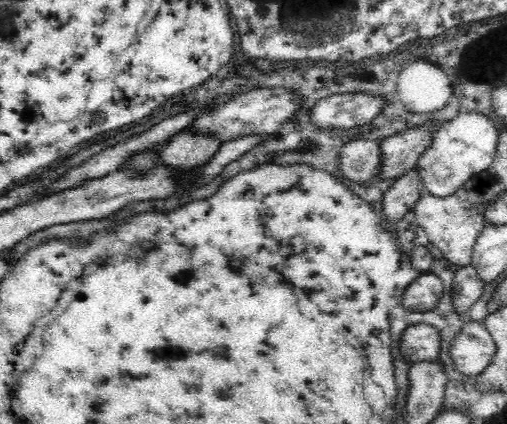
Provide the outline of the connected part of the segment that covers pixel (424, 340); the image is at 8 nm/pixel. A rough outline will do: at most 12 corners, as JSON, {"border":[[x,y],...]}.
{"border":[[419,323],[401,332],[397,346],[409,366],[437,360],[439,334]]}

